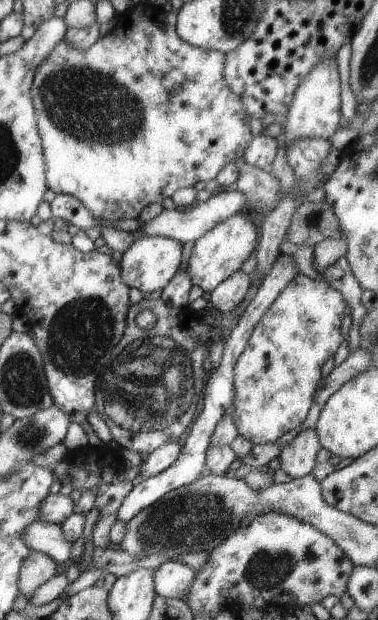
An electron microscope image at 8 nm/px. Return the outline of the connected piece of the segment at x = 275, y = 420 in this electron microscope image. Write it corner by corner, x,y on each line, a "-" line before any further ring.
302,273
273,300
235,363
235,399
232,401
235,409
230,415
239,436
248,439
254,446
273,443
303,423
313,403
311,399
314,398
317,383
321,380
321,367
335,355
345,339
341,333
341,320
346,308
347,303
341,292
325,281
310,279

